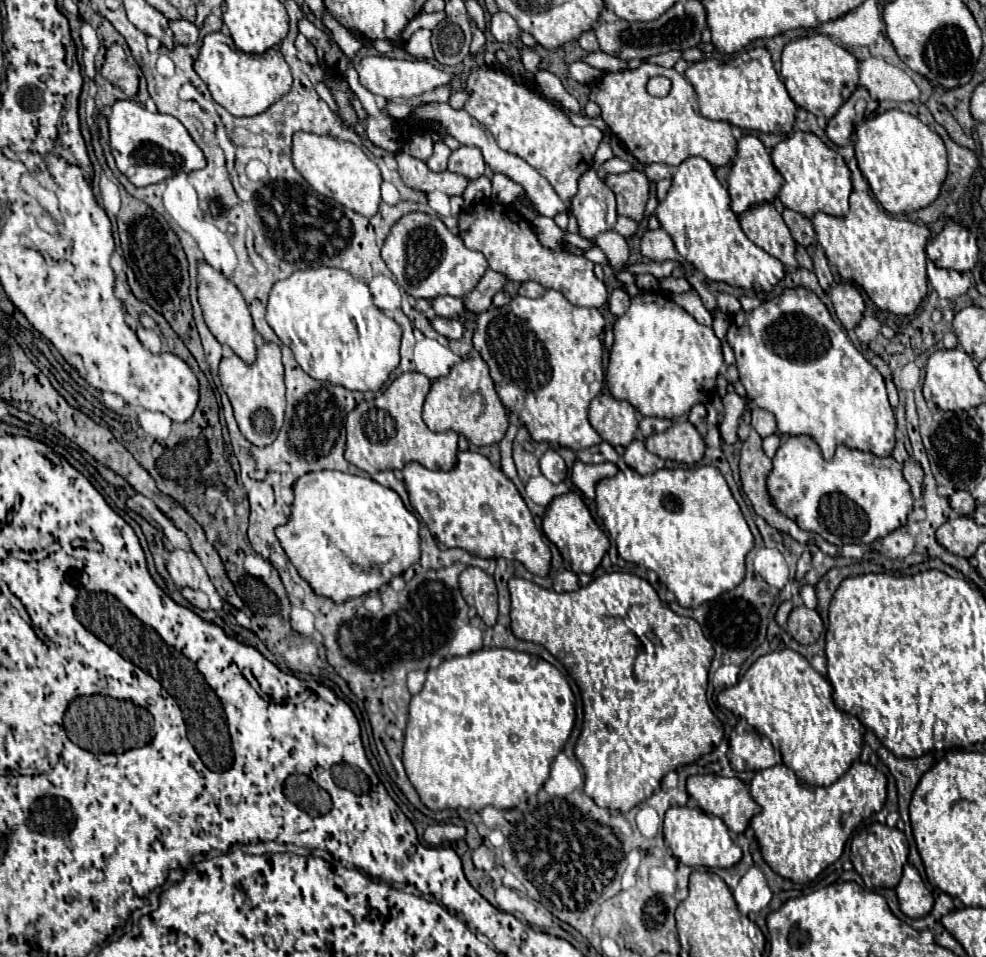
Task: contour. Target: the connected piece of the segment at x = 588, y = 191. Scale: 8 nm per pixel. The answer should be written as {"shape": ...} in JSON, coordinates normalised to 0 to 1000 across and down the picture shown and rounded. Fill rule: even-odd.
{"shape":[[[602,178],[588,184],[586,201],[580,207],[580,224],[586,230],[586,245],[594,251],[621,240],[625,232],[625,209],[621,199],[606,186]],[[617,209],[617,215],[611,211]]]}

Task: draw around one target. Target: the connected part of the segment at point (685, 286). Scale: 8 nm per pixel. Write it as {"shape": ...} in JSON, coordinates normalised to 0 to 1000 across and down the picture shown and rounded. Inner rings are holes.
{"shape":[[[677,288],[677,290],[669,290],[667,297],[669,297],[671,303],[677,303],[677,305],[698,305],[700,303],[700,297],[698,297],[696,290]]]}

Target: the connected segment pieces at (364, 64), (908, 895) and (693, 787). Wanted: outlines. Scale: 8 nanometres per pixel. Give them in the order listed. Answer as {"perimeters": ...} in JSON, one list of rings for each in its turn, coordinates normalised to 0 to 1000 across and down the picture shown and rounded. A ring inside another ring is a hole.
{"perimeters":[[[[374,59],[367,61],[363,67],[363,79],[365,88],[373,92],[377,98],[387,100],[391,104],[402,102],[420,102],[424,98],[430,98],[434,94],[440,94],[442,90],[450,90],[458,84],[458,79],[450,73],[444,73],[434,63],[400,63],[394,59]]],[[[925,903],[917,905],[917,913],[909,926],[913,951],[923,959],[935,959],[945,951],[947,936],[939,928],[935,915]]],[[[706,809],[696,815],[696,823],[698,823],[698,831],[706,836],[709,844],[712,844],[716,851],[726,851],[728,855],[734,855],[734,861],[746,871],[755,869],[761,855],[771,848],[771,842],[761,832],[761,825],[748,813],[734,813],[726,809]]]]}

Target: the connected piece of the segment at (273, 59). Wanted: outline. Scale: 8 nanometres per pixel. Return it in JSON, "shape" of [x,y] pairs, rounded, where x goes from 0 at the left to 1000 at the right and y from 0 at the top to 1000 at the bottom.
{"shape":[[[225,33],[211,36],[203,50],[201,63],[197,67],[201,79],[211,88],[215,102],[227,111],[235,121],[260,121],[282,107],[296,90],[296,77],[288,59],[274,50],[266,56],[243,54],[233,38]]]}

